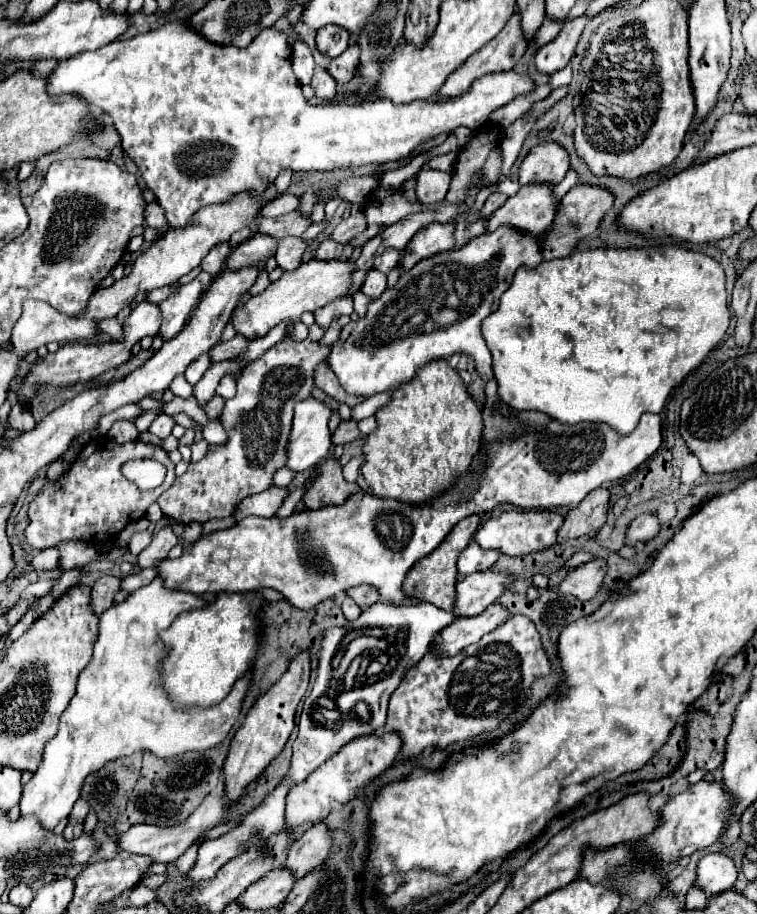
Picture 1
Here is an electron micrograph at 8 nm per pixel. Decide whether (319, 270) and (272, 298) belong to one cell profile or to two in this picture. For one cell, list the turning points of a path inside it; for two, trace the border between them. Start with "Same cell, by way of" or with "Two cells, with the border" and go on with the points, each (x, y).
Same cell, by way of (295, 283)

